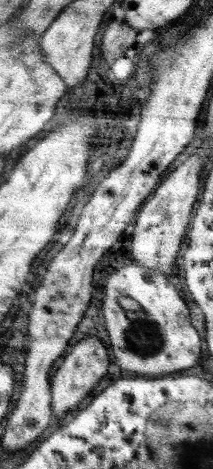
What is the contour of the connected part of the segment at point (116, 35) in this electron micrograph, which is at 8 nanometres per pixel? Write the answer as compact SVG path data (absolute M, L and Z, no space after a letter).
M112 21L105 27L102 37L101 51L106 63L114 63L114 60L126 53L136 43L138 30L126 24L124 21Z

